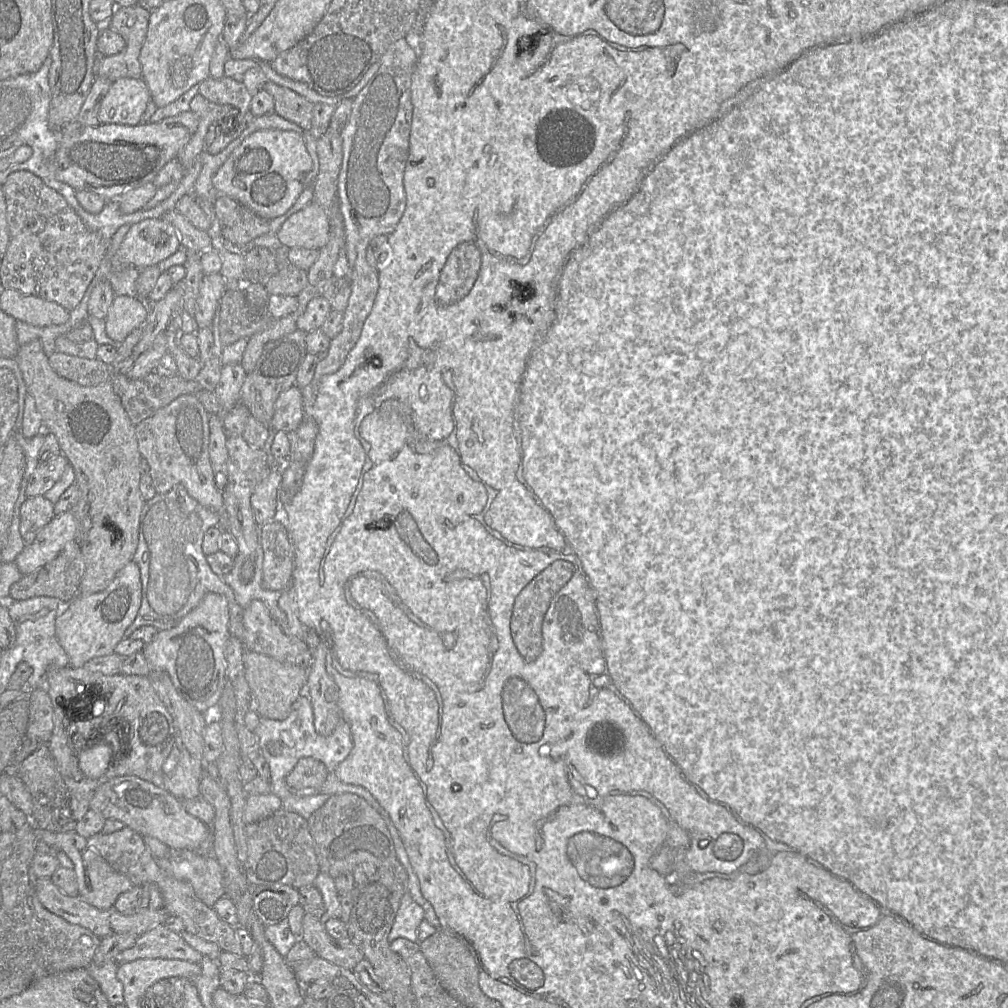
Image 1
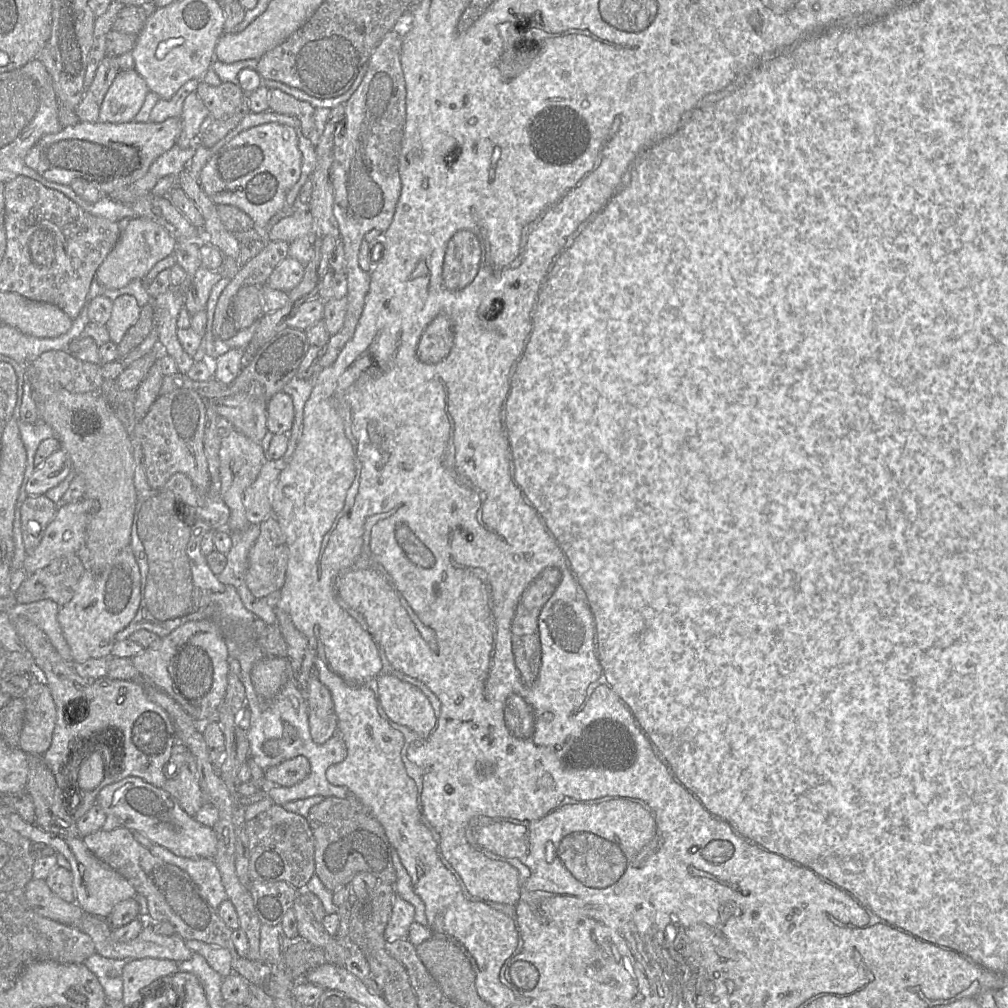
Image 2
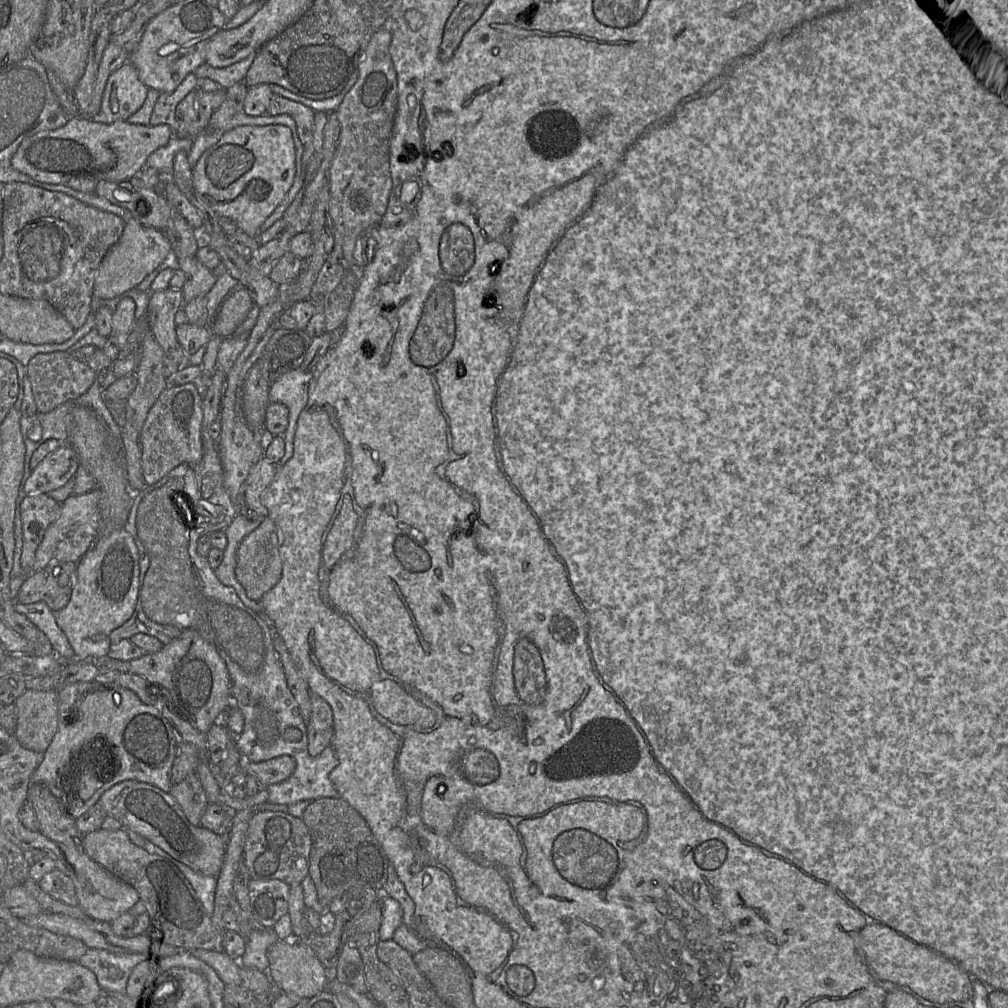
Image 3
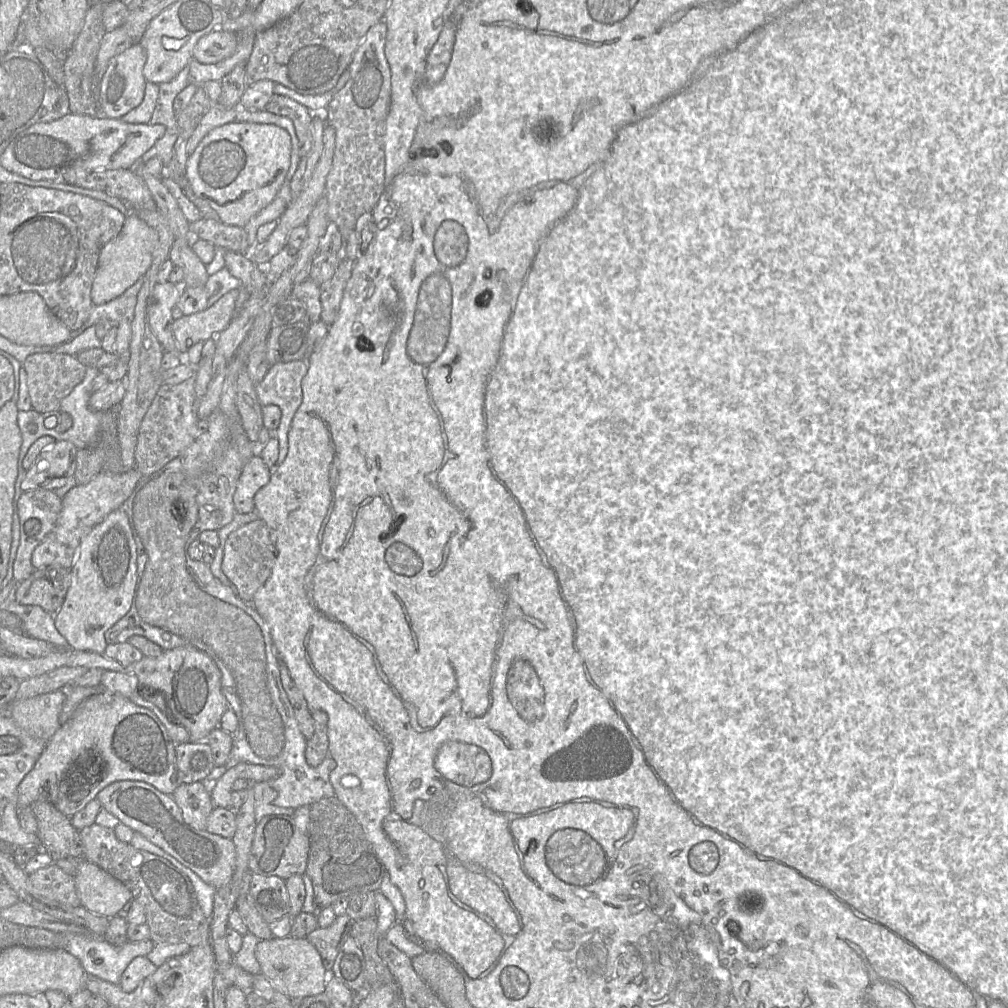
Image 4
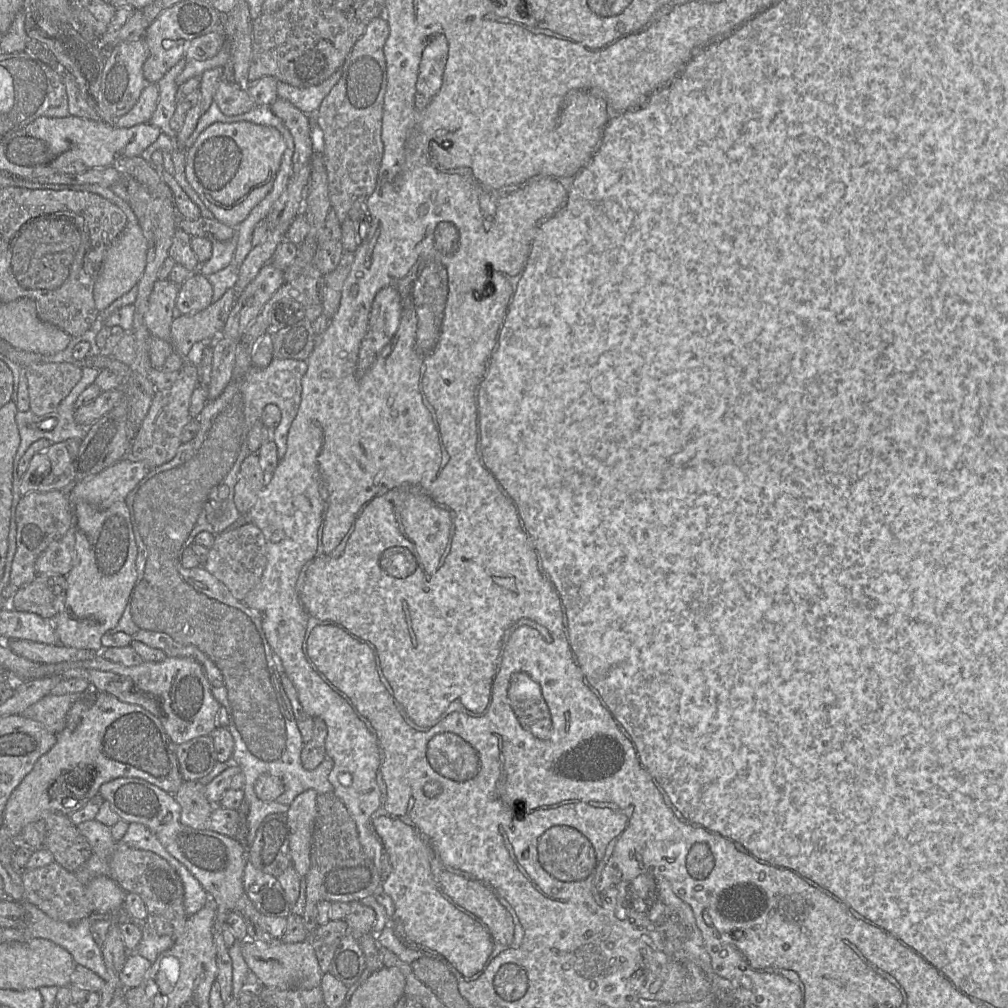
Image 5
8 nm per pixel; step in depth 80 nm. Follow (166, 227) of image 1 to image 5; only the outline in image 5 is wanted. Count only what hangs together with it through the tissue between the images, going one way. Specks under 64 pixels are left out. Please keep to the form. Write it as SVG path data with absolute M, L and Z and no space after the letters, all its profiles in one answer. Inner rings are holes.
M127 222L122 232L107 249L98 273L93 298L98 311L104 310L116 299L137 285L142 276L147 260L147 240L138 222Z

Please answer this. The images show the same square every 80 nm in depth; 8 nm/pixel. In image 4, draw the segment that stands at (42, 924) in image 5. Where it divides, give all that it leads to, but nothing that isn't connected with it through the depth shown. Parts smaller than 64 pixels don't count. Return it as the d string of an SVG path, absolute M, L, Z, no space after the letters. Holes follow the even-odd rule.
M87 930L61 934L66 939L65 950L80 961L87 974L117 985L129 963L135 957L147 956L155 944L148 939L113 946Z

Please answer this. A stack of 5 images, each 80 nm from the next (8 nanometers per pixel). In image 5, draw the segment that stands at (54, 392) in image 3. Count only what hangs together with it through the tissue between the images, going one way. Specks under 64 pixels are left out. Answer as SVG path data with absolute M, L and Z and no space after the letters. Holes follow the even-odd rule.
M68 362L26 366L30 410L38 416L56 411L81 376L82 368Z

